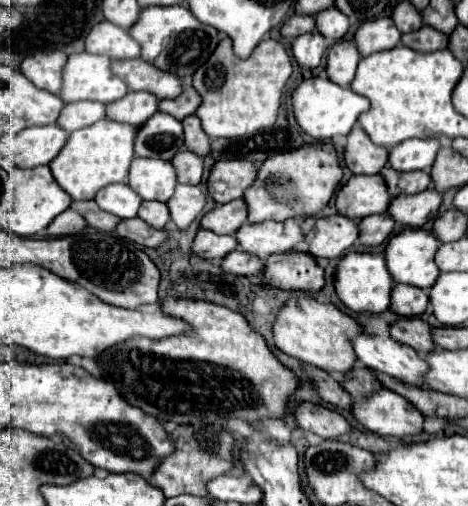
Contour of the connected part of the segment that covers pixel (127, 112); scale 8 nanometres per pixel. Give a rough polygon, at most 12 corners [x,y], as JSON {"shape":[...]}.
{"shape":[[129,92],[107,118],[139,128],[157,112],[151,92]]}

